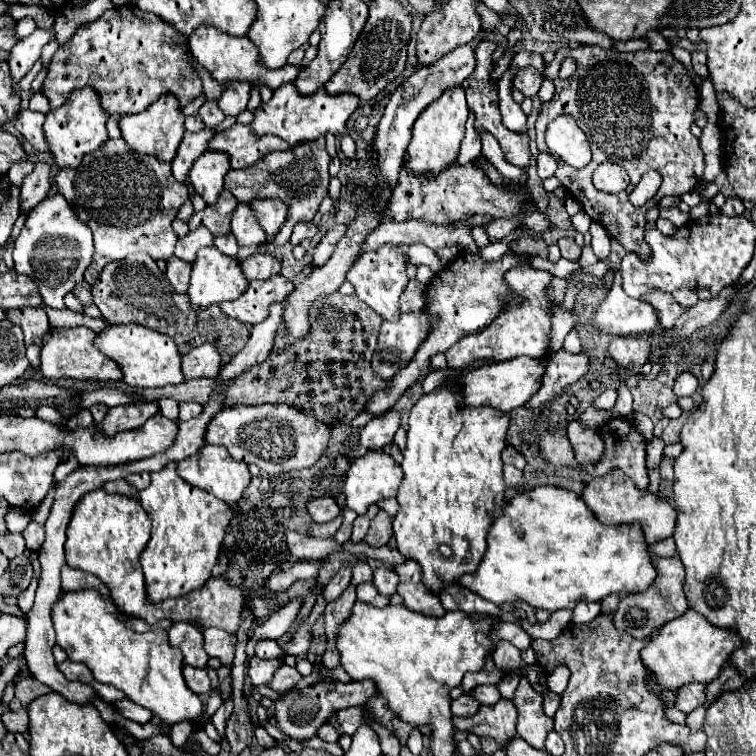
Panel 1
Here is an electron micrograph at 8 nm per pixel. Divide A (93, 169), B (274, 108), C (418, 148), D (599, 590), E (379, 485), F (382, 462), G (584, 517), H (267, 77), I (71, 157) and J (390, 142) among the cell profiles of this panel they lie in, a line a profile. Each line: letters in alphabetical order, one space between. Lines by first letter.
A
B
C
D G
E F
H
I
J

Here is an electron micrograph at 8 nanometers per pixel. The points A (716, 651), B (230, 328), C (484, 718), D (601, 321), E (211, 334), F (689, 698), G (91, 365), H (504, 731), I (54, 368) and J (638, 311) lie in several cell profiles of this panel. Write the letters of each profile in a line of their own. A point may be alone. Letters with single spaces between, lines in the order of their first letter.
A
B E
C H
D J
F
G I

